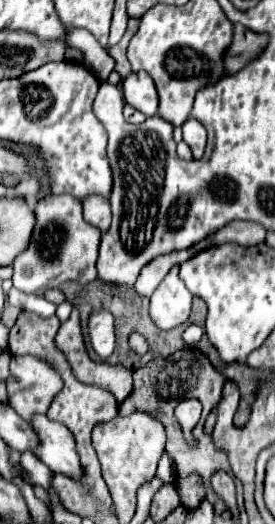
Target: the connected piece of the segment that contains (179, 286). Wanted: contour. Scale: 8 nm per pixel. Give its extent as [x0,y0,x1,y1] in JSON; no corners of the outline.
[150,265,192,329]

